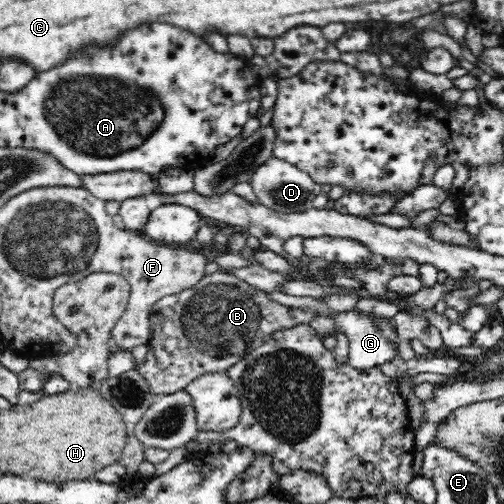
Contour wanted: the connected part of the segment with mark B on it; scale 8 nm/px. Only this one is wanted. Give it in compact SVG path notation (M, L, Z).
M228 272L204 275L198 284L175 295L164 297L150 306L150 339L146 346L148 353L137 372L147 381L148 393L158 397L169 395L188 387L192 380L211 373L226 373L238 360L255 350L281 329L292 329L306 325L314 317L311 312L290 310L266 297L264 291L241 281Z

